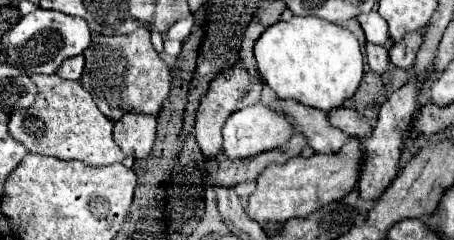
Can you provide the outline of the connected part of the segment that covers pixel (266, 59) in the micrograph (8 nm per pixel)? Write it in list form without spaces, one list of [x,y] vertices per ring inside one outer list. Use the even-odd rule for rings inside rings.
[[[294,16],[292,20],[276,22],[272,24],[256,42],[254,56],[258,60],[258,70],[264,78],[264,82],[276,92],[278,98],[296,100],[304,106],[312,106],[324,112],[330,112],[332,108],[340,108],[346,100],[350,100],[362,80],[364,74],[364,56],[360,50],[360,44],[356,36],[342,26],[330,24],[326,20],[320,20],[316,16]]]

